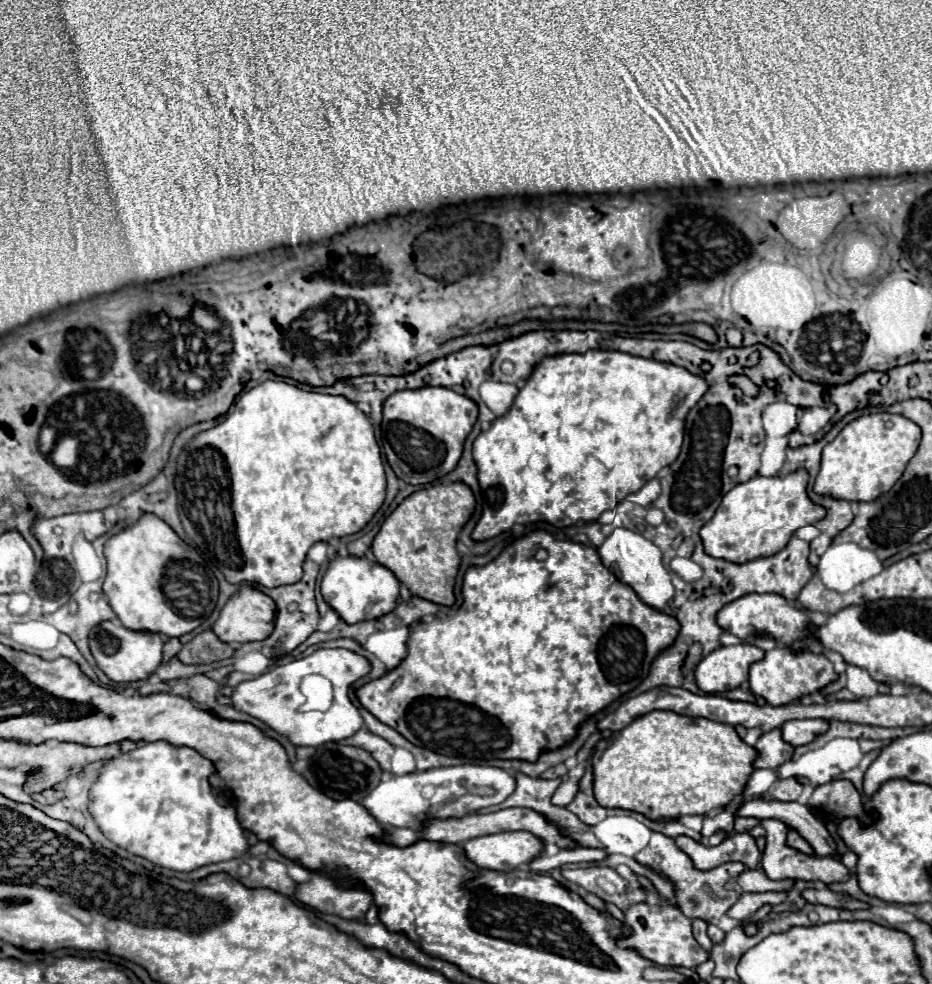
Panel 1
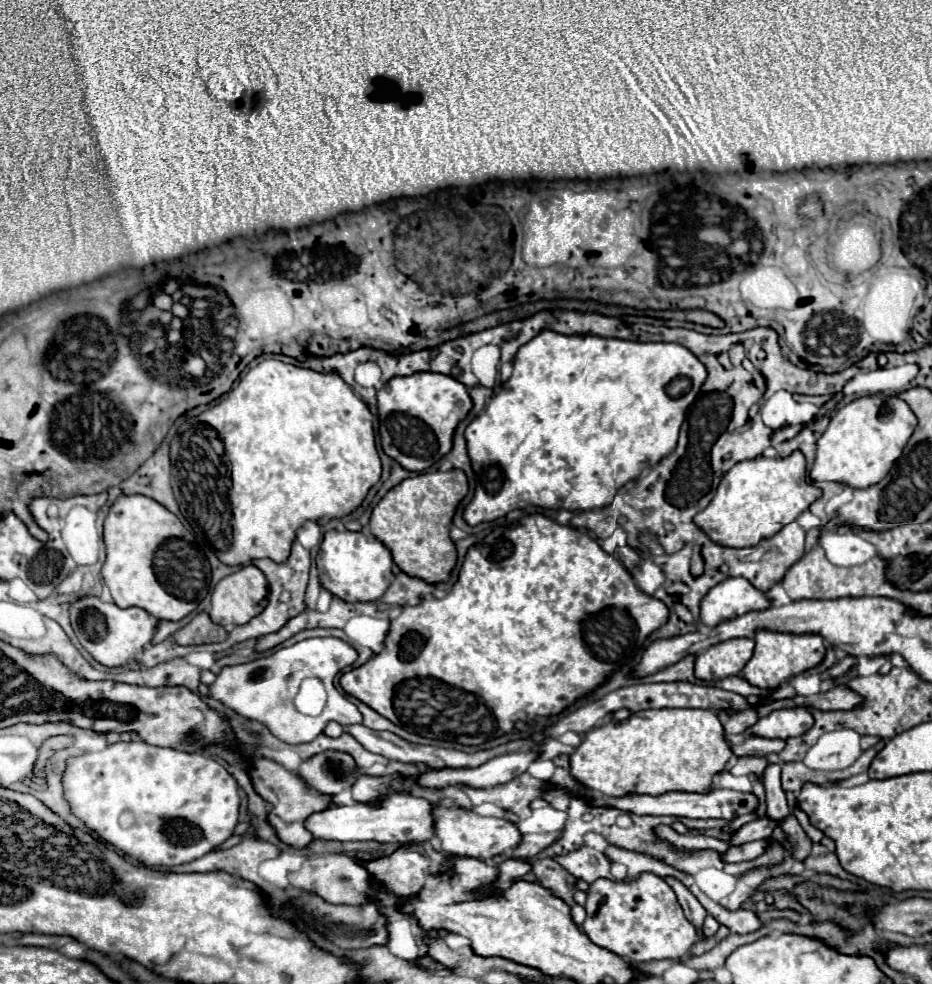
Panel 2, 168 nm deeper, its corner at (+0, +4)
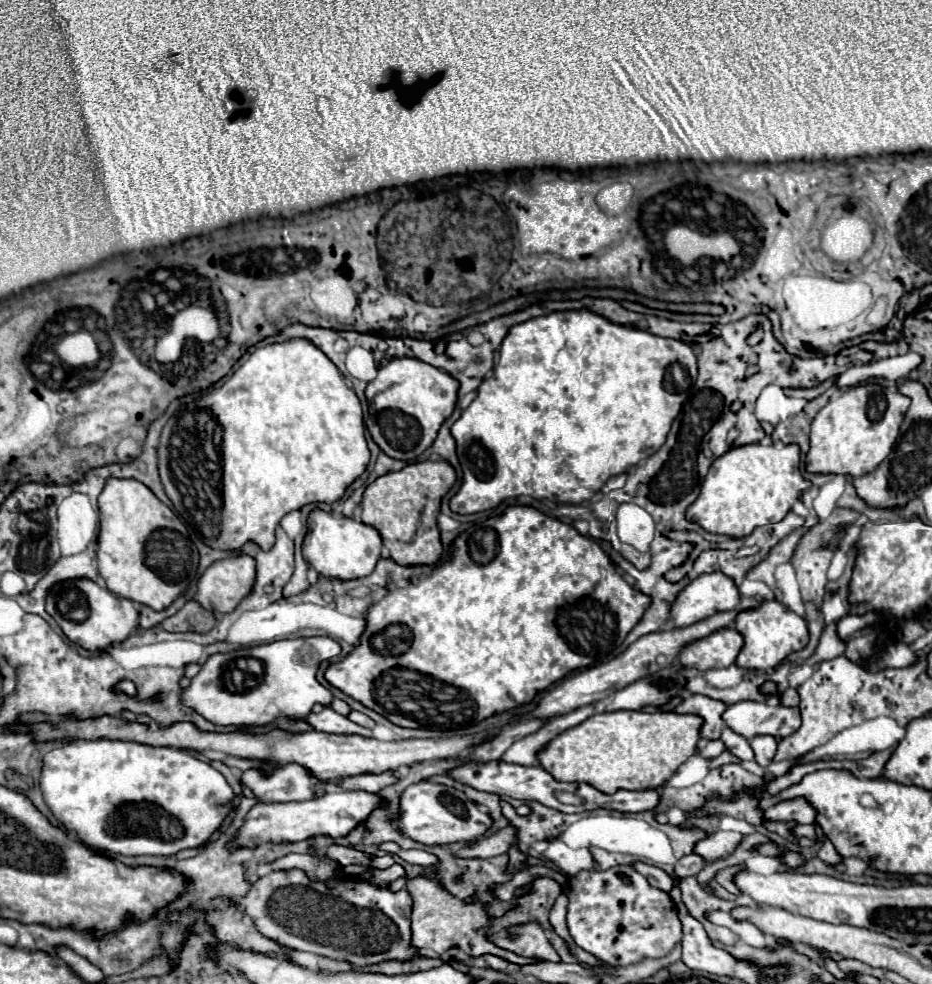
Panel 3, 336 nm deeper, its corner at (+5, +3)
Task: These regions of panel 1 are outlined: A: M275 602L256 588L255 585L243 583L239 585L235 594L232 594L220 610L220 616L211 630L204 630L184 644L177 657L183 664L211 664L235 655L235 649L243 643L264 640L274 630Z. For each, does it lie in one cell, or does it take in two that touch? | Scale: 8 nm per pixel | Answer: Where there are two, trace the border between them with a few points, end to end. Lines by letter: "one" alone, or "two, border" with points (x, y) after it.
A: two, border (211, 631), (223, 641), (235, 648)

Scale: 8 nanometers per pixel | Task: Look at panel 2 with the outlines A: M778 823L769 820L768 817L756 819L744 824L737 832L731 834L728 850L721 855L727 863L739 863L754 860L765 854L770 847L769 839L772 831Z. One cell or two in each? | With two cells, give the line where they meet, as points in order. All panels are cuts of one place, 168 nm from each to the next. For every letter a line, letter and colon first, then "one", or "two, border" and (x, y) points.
A: two, border (768, 839), (755, 839), (732, 845)

